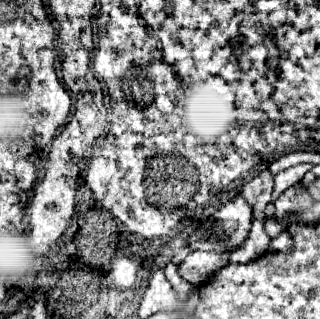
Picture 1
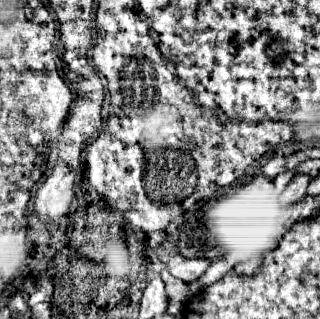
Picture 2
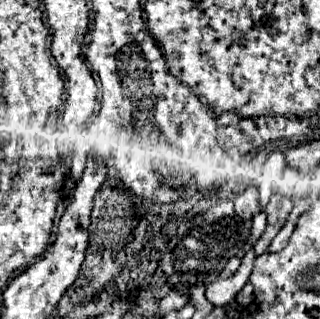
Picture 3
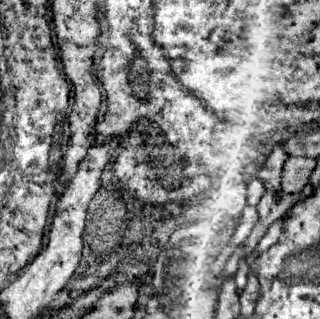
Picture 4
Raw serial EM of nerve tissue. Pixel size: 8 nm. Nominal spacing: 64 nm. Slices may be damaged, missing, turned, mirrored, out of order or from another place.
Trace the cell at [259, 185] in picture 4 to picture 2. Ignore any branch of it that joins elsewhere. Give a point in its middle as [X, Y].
[274, 168]

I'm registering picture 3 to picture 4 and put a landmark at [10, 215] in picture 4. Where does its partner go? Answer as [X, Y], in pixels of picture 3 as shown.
[18, 206]

